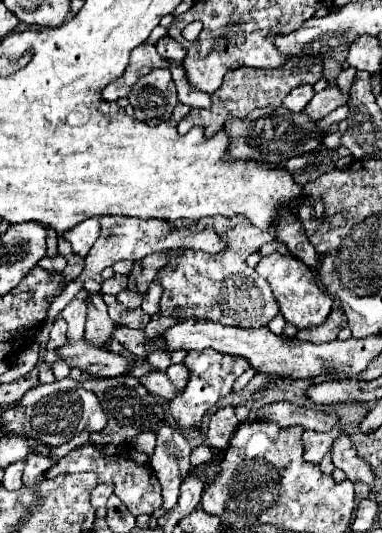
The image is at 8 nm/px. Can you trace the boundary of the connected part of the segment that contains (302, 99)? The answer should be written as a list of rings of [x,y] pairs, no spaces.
[[[299,85],[295,87],[283,101],[285,109],[291,109],[291,113],[299,113],[313,97],[313,87],[311,85]]]

